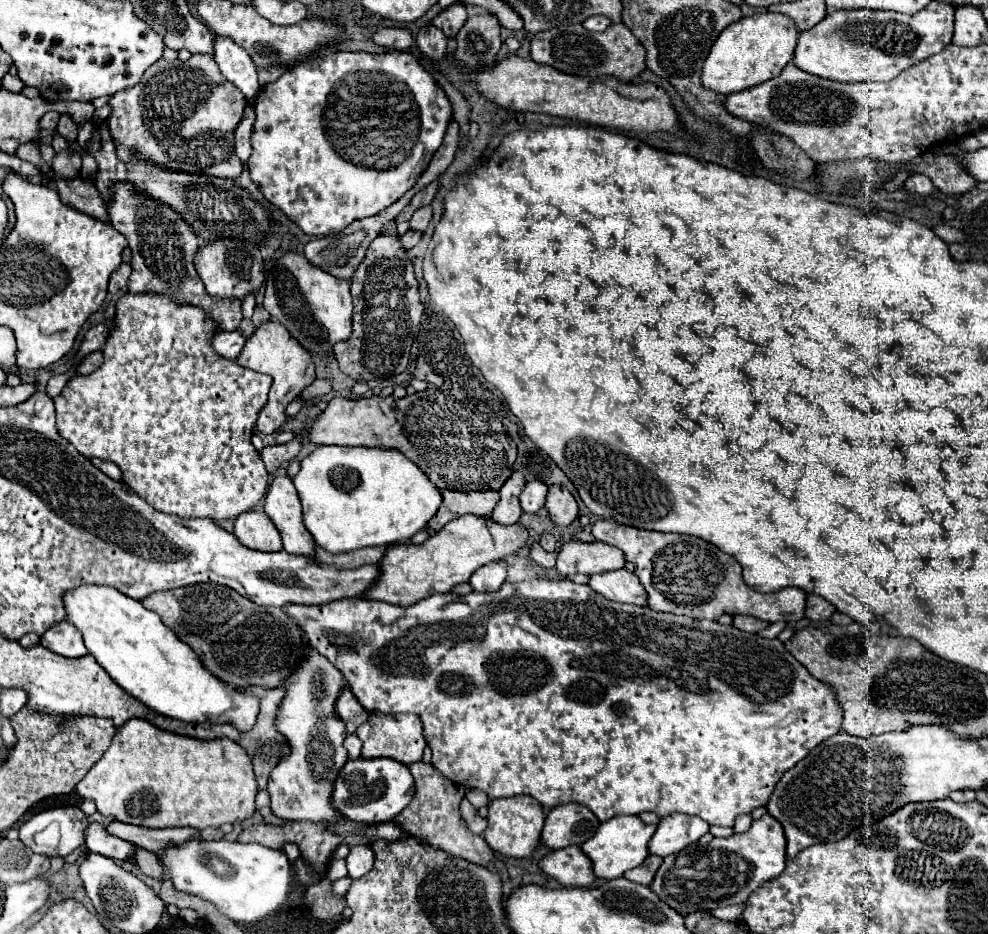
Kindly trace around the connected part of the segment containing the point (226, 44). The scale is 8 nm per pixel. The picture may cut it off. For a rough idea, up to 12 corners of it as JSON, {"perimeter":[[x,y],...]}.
{"perimeter":[[228,36],[214,42],[224,78],[252,104],[260,92],[256,68]]}

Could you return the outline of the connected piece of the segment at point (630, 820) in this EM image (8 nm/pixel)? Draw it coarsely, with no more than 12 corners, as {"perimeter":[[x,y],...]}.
{"perimeter":[[638,816],[602,822],[582,844],[598,878],[646,860],[656,826]]}

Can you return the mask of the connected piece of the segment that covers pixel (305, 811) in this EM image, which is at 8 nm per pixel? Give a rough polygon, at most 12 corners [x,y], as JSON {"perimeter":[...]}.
{"perimeter":[[316,650],[276,722],[292,752],[272,770],[278,818],[348,822],[332,804],[348,760],[340,672]]}

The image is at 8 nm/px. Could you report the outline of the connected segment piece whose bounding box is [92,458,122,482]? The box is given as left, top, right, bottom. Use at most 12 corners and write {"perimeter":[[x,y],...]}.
{"perimeter":[[92,458],[92,464],[112,480],[122,480],[116,464]]}

